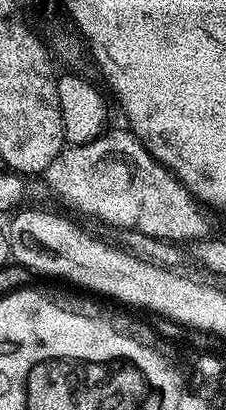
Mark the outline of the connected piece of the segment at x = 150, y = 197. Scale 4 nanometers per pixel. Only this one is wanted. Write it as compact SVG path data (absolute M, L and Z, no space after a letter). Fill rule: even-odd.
M124 128L107 131L86 145L65 146L44 170L42 181L68 209L116 226L118 230L134 229L171 242L195 241L208 232L196 200L136 135Z

